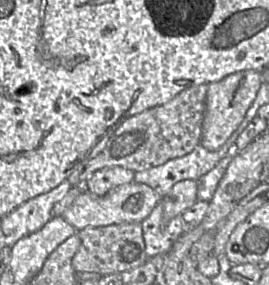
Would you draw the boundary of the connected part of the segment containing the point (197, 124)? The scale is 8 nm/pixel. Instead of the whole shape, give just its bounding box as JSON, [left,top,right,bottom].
[67,84,207,187]

